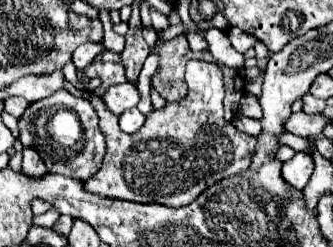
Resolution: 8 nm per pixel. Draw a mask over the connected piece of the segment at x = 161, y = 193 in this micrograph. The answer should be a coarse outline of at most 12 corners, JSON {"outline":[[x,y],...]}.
{"outline":[[190,60],[188,94],[118,128],[100,96],[96,196],[184,206],[244,172],[256,136],[224,120],[222,70]]}

